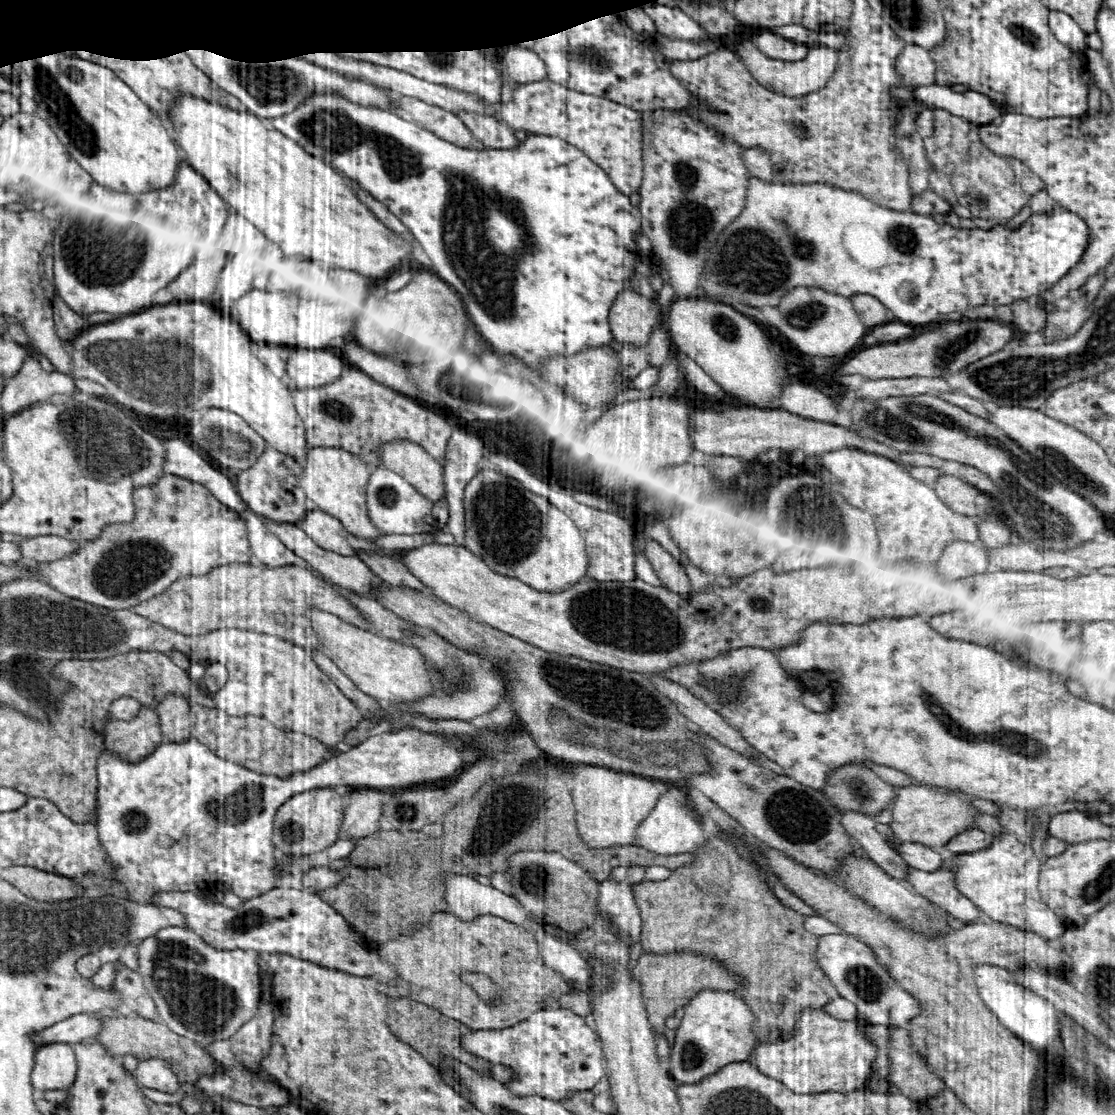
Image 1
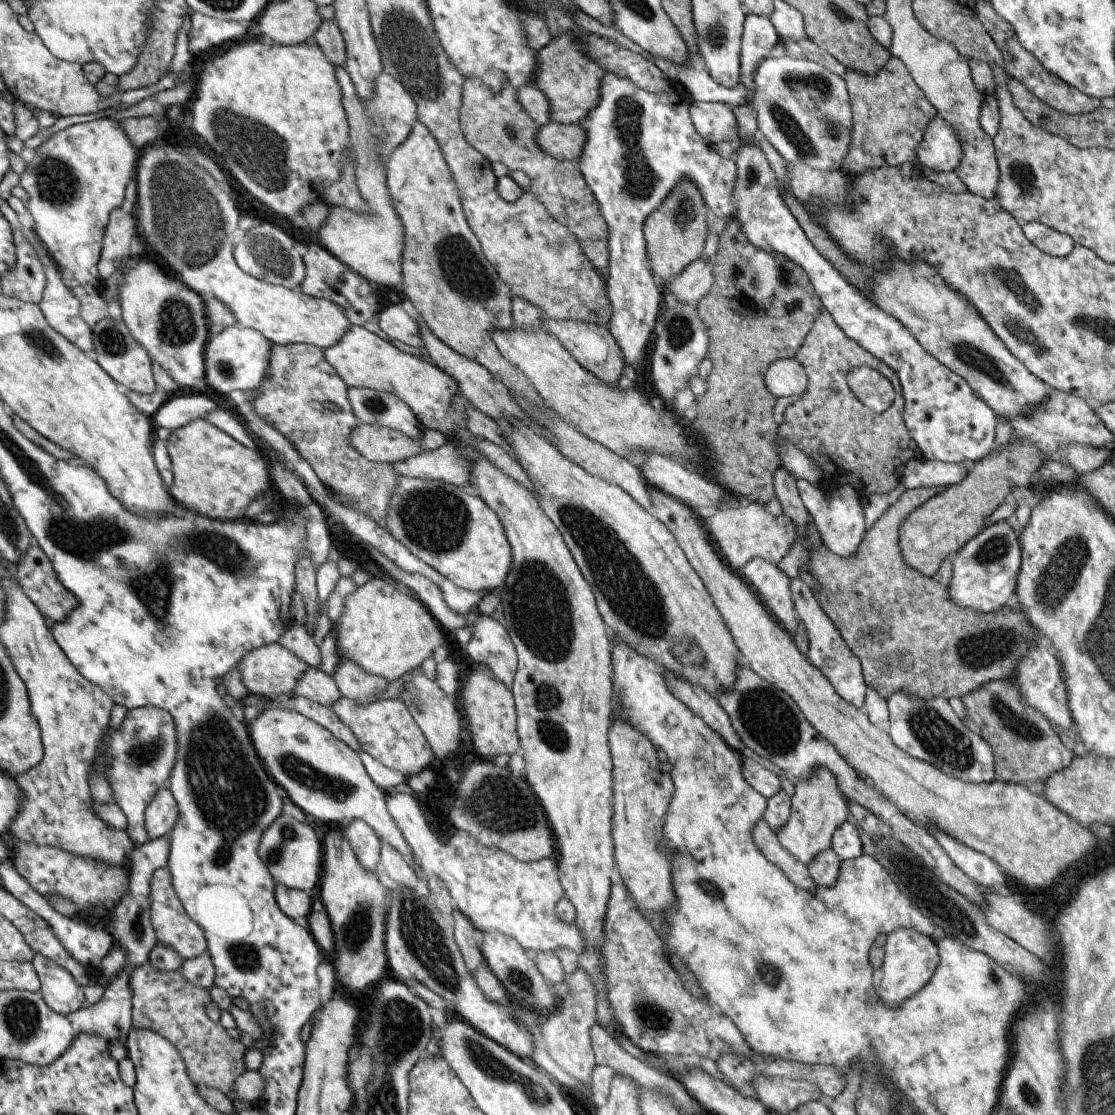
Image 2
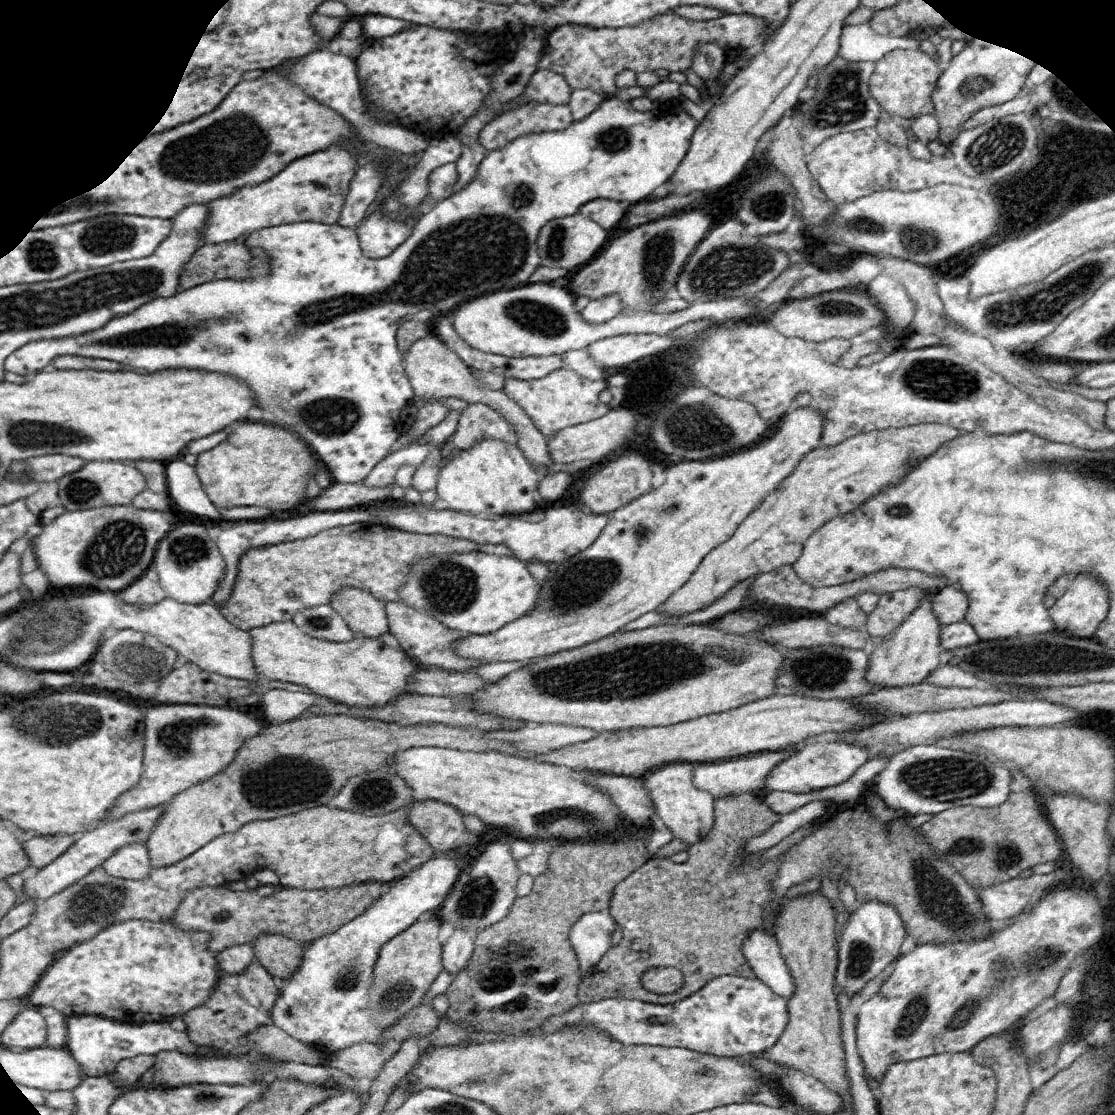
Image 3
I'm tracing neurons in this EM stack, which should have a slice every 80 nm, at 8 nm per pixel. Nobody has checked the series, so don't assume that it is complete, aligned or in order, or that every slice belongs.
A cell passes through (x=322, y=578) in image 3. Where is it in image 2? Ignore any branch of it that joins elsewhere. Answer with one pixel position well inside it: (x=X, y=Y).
(x=304, y=398)

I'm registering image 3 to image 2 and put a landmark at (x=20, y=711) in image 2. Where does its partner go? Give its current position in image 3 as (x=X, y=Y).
(x=275, y=156)

